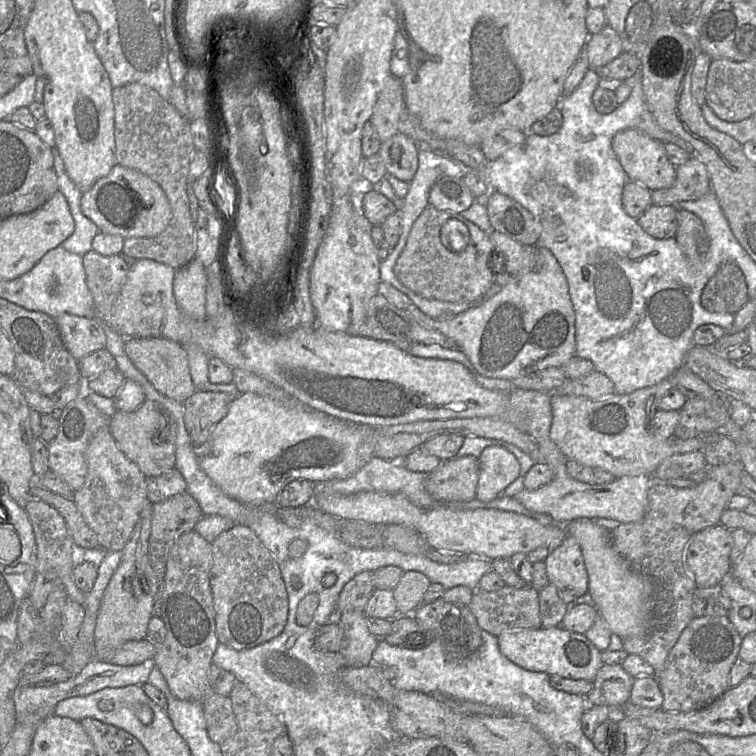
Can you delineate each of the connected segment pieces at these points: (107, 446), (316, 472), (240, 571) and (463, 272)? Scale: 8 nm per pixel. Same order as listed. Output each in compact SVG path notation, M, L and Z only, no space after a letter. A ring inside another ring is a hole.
M109 427L100 428L86 450L87 474L83 486L74 492L72 499L83 518L96 534L99 545L106 551L122 551L137 524L147 499L146 476L137 464L119 449Z
M247 392L240 393L230 404L226 416L221 419L212 431L207 443L197 448L198 463L202 470L212 479L216 486L227 496L248 506L261 506L275 504L276 498L281 490L290 482L305 479L314 483L327 482L331 480L345 479L366 465L374 457L374 446L372 433L369 433L370 425L346 422L320 411L305 412L286 407L277 401L262 395Z
M234 525L218 535L212 542L212 555L210 586L219 643L236 650L244 650L267 642L281 634L288 616L287 590L277 562L254 531L244 525Z
M428 205L415 220L407 243L394 266L397 279L419 296L445 302L471 302L481 297L494 283L491 256L494 245L489 232L464 218L460 213L437 210Z

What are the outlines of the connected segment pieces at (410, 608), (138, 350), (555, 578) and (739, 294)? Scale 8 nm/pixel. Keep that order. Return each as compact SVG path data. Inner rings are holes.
M404 571L393 589L399 615L411 615L423 603L431 581L419 571Z
M127 338L125 352L133 364L163 395L184 403L196 389L192 382L186 348L180 343L164 338Z
M567 535L544 560L549 583L567 589L576 597L588 591L588 573L575 537Z
M734 263L721 264L701 294L701 305L712 313L736 314L751 298L741 269Z

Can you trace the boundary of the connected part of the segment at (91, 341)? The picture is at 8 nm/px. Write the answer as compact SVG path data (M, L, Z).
M63 313L55 320L64 345L76 360L105 348L106 335L99 319Z

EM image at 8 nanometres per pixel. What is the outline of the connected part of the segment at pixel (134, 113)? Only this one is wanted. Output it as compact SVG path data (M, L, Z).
M129 83L121 87L113 88L112 100L114 104L115 156L116 156L117 164L137 170L147 175L148 177L150 177L156 183L158 183L160 187L163 189L169 201L171 211L172 211L172 218L167 228L161 234L155 237L127 238L124 240L124 243L123 243L122 254L115 254L115 255L123 255L123 256L126 256L125 258L131 258L131 259L152 259L152 260L167 264L174 269L180 269L181 267L184 267L185 265L190 263L195 258L195 254L197 251L197 236L195 232L195 223L192 219L192 215L190 212L189 198L187 194L187 177L189 172L189 166L190 166L193 153L196 150L193 136L191 133L190 121L186 119L184 116L182 116L180 112L171 103L164 100L155 90L139 83Z

